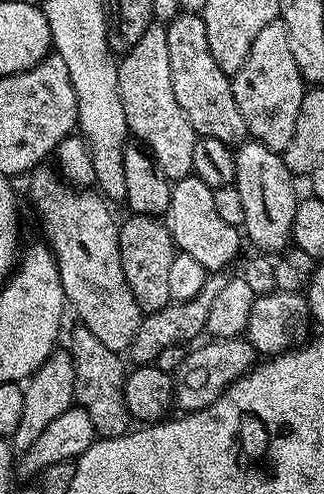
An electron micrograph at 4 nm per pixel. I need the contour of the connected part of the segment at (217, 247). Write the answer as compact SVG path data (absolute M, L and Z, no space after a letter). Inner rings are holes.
M192 174L173 181L164 223L172 234L175 249L196 258L196 262L200 262L200 266L204 266L210 274L223 271L227 267L225 264L244 245L243 233L235 225L224 222L217 213L214 189Z

